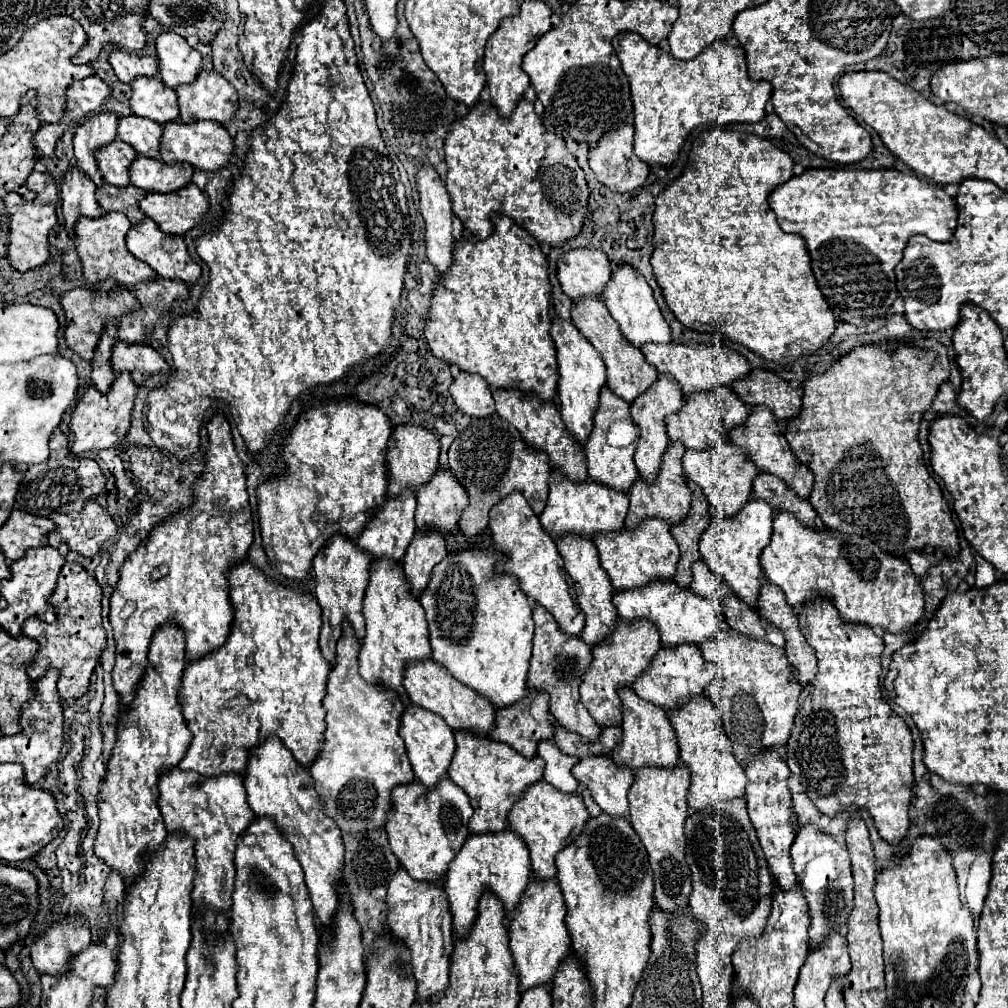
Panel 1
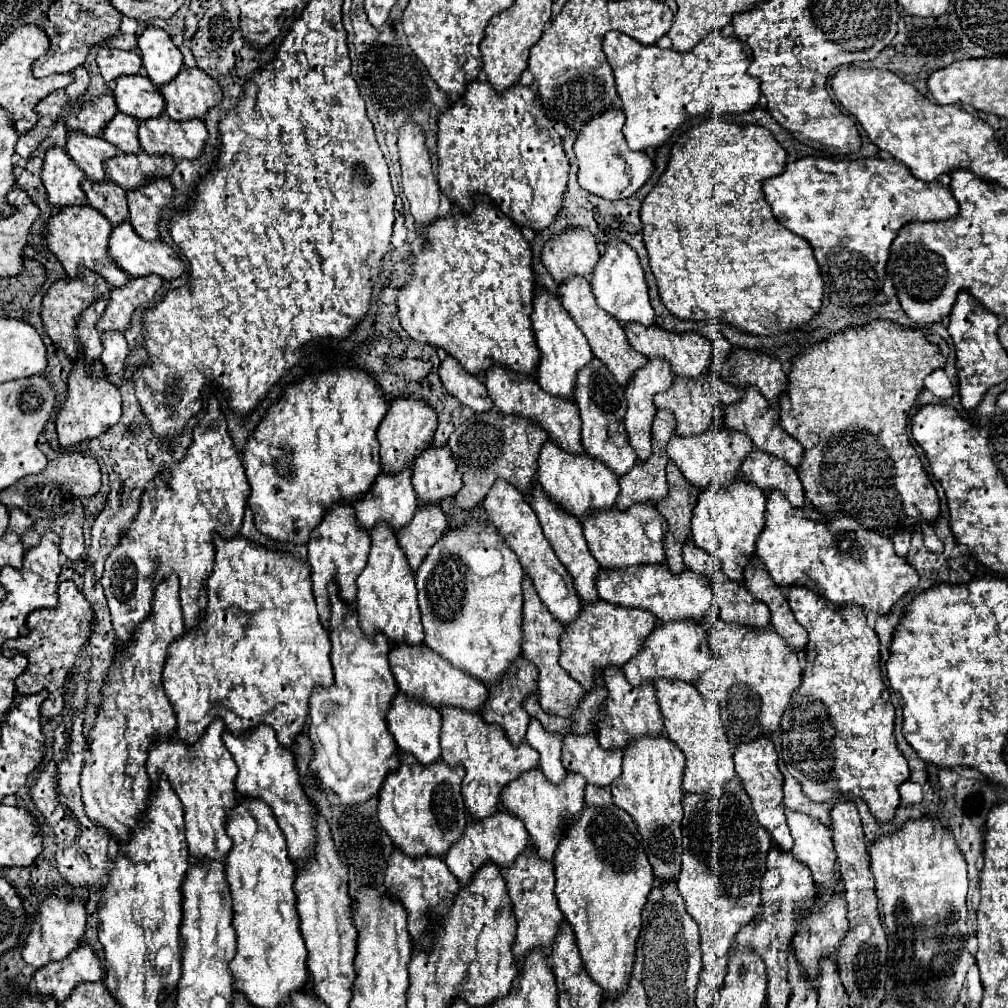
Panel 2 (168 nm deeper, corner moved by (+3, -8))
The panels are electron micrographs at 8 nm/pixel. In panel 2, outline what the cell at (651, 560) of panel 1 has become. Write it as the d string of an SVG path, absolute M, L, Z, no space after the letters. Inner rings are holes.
M632 504L628 512L614 508L614 512L600 512L600 516L592 516L592 520L582 520L582 532L588 542L588 550L602 568L628 568L664 562L663 542L667 528L665 518L652 504Z

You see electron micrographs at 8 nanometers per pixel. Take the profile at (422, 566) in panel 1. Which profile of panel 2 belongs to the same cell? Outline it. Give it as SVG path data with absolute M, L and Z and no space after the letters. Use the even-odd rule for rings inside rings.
M430 504L428 508L416 508L416 516L408 522L408 528L396 532L398 544L404 550L412 570L418 570L432 544L446 530L446 516L440 506Z

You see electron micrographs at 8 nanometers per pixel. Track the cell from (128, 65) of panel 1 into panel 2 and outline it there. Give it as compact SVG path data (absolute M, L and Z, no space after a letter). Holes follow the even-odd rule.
M102 46L96 54L96 64L106 84L112 84L120 74L140 74L142 60L134 50L118 50Z

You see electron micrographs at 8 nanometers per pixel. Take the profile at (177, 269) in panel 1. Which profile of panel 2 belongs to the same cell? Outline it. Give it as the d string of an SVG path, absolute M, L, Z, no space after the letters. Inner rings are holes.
M124 220L122 224L118 224L108 240L108 252L110 258L116 262L118 268L122 268L126 274L130 276L146 276L146 274L158 274L164 280L172 280L178 278L184 272L184 262L180 260L180 256L162 240L154 240L154 242L146 242L142 240L134 228L130 226L128 220Z

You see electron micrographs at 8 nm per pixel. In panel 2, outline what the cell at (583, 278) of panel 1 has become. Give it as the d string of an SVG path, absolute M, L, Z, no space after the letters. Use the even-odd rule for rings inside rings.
M580 226L562 230L542 248L542 262L558 284L574 274L590 278L598 258L600 252L596 238L588 228Z

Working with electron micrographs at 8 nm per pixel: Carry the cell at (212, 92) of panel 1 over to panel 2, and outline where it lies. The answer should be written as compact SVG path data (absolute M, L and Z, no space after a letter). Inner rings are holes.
M182 68L176 78L158 88L166 102L166 114L172 120L204 118L204 114L222 102L216 80L200 72L200 68Z

